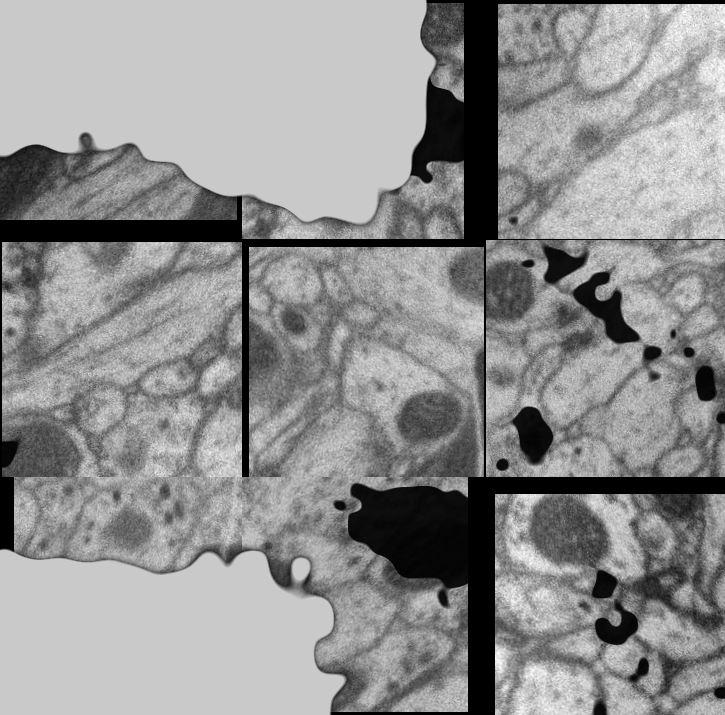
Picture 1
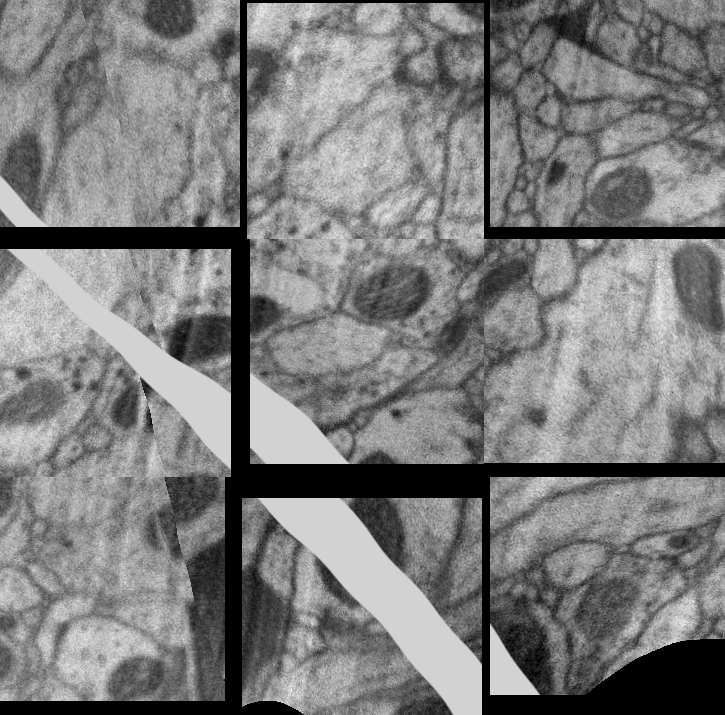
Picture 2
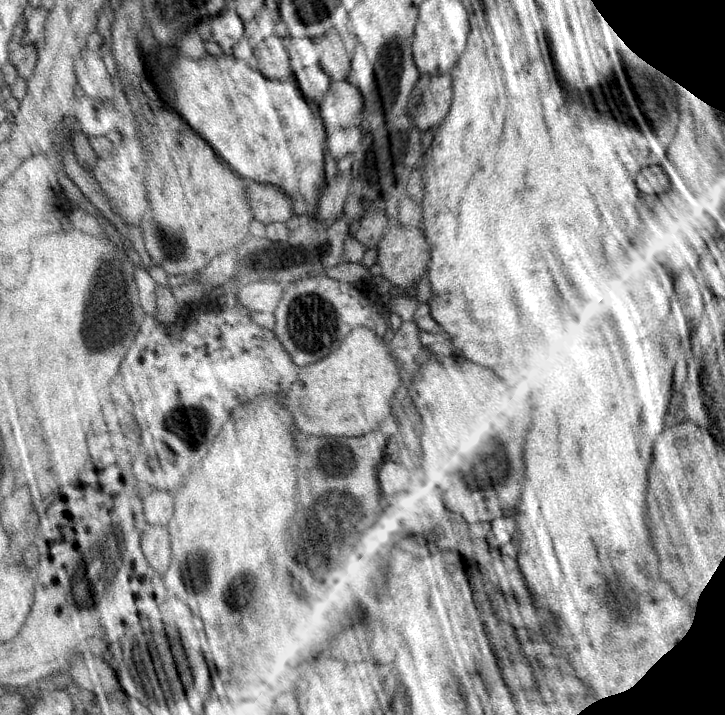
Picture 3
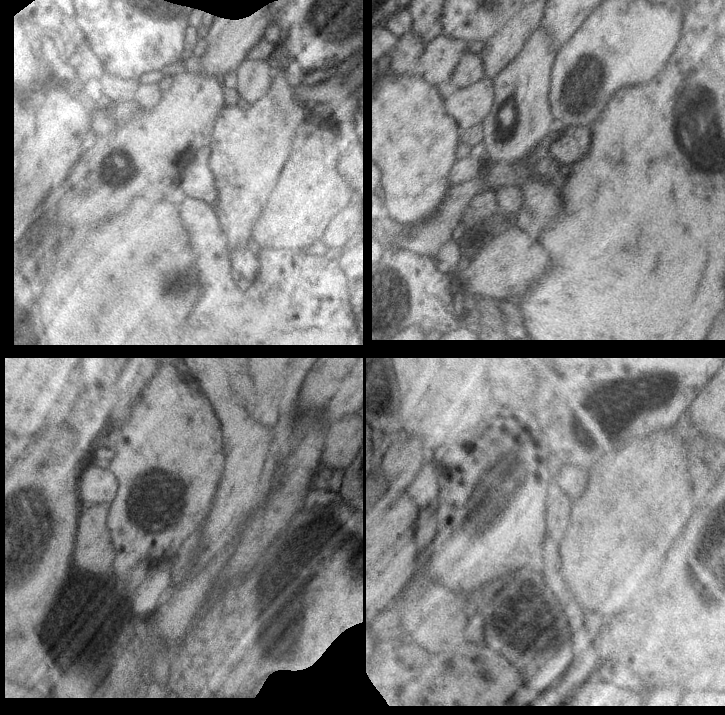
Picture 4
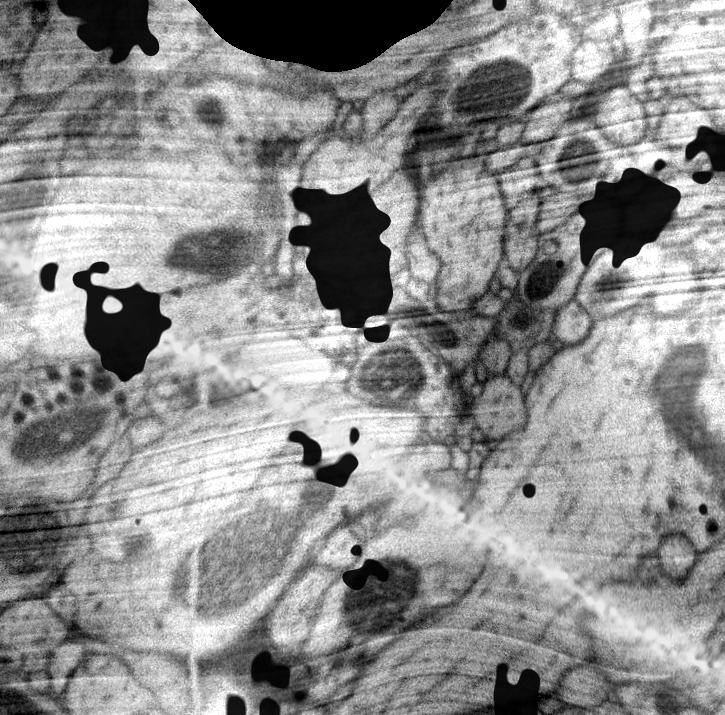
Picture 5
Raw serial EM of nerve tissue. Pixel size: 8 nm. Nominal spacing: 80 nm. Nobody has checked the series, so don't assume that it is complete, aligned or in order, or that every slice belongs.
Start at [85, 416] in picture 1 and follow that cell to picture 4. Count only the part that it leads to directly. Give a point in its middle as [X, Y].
[346, 438]

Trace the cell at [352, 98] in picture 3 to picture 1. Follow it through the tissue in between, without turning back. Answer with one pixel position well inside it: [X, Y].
[629, 705]

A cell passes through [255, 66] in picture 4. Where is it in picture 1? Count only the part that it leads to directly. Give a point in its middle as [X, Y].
[687, 293]

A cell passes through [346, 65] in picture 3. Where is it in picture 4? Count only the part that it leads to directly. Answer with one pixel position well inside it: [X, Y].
[500, 50]

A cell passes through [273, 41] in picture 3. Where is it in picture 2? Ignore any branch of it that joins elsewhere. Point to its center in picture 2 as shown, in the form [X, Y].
[532, 89]

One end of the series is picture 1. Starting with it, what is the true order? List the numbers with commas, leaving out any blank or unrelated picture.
1, 2, 4, 5, 3

